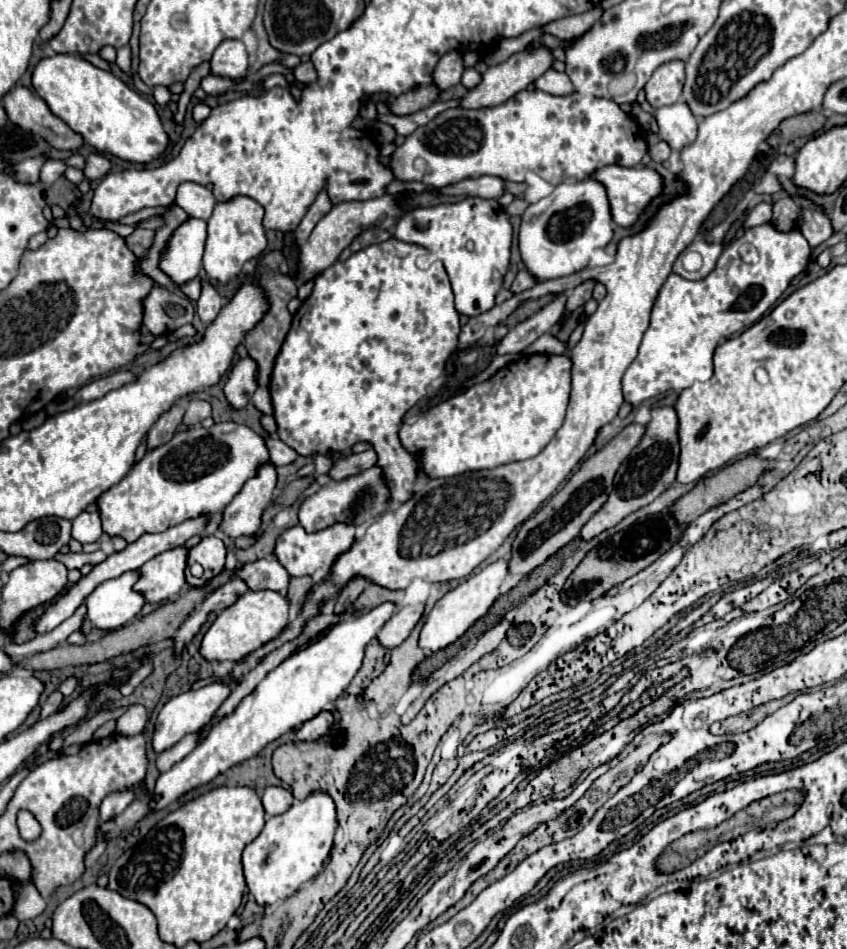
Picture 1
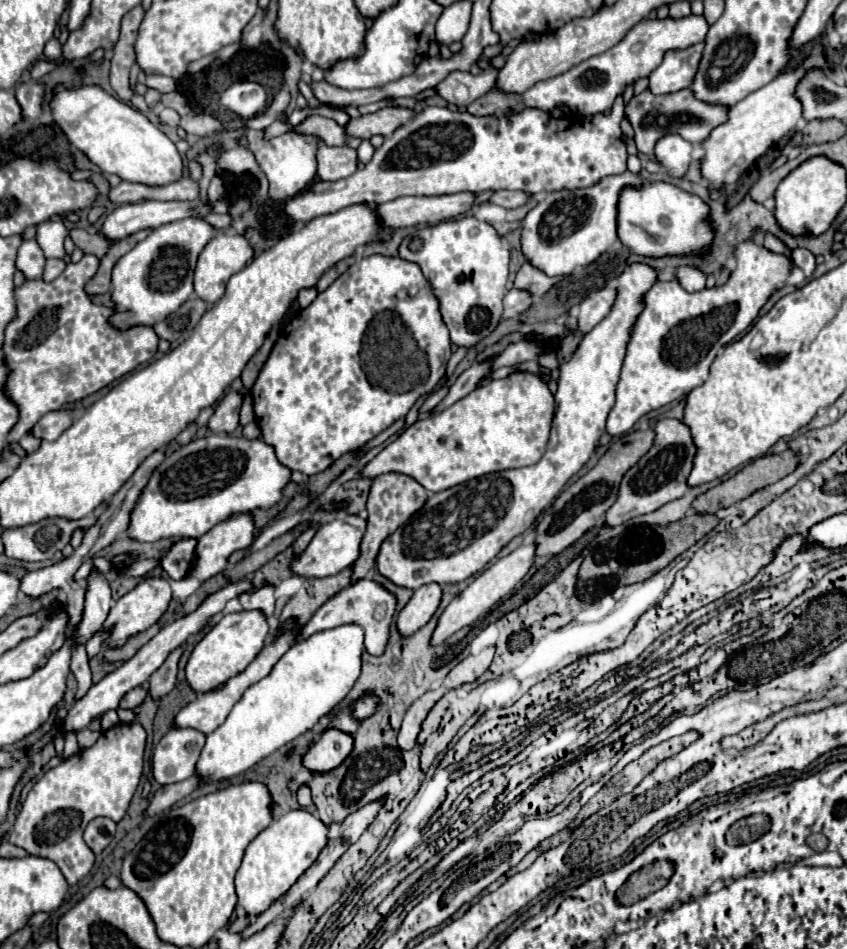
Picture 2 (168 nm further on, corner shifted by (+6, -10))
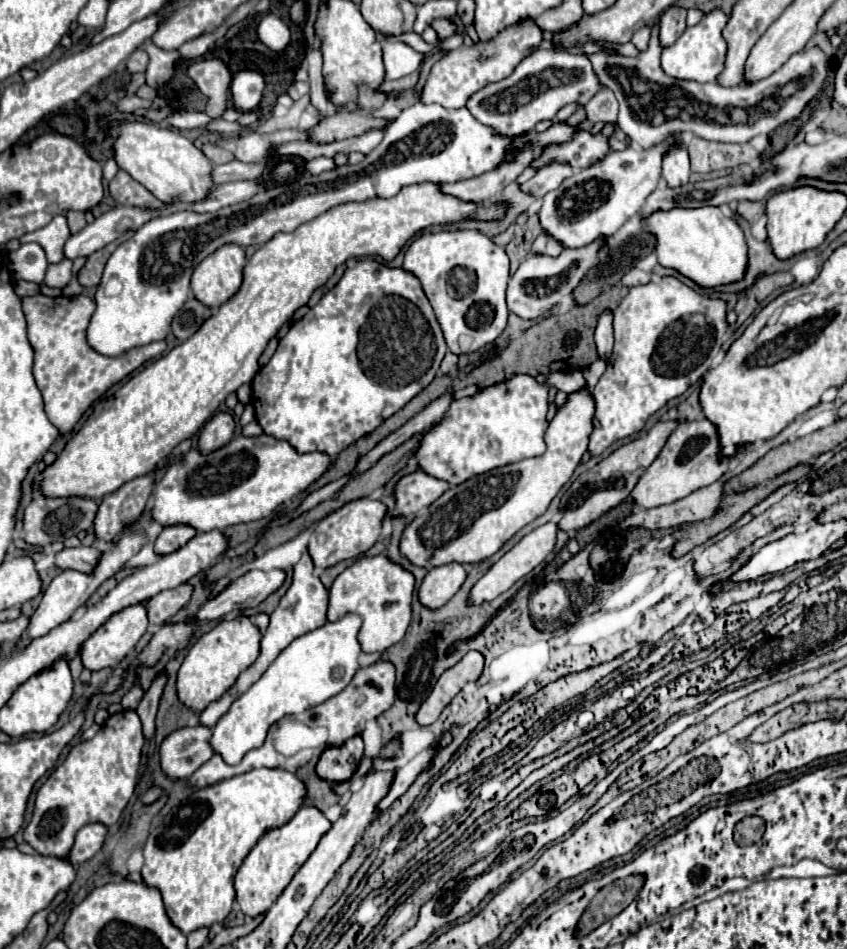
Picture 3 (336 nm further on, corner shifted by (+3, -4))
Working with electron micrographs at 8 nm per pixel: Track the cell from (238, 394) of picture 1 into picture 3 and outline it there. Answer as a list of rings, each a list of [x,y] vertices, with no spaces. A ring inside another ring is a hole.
[[[217,412],[199,434],[199,450],[207,454],[207,450],[217,450],[219,446],[225,446],[235,432],[235,420],[229,412]]]

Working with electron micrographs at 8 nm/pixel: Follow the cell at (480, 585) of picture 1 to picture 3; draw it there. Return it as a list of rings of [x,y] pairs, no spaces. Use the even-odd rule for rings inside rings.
[[[553,522],[549,524],[543,524],[539,528],[535,528],[531,534],[523,536],[509,552],[505,552],[489,570],[485,576],[479,578],[479,582],[471,588],[469,592],[469,598],[467,598],[467,604],[469,606],[479,606],[483,602],[489,602],[489,600],[495,600],[499,594],[507,592],[519,578],[523,578],[525,574],[529,574],[555,546],[555,538],[557,538],[557,526]]]

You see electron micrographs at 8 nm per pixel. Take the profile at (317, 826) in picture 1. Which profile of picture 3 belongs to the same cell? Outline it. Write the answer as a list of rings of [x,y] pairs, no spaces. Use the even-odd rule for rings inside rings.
[[[303,806],[287,824],[267,830],[251,848],[235,876],[237,904],[247,916],[259,916],[271,908],[279,894],[289,886],[295,872],[313,854],[319,840],[329,832],[331,822],[315,806]]]

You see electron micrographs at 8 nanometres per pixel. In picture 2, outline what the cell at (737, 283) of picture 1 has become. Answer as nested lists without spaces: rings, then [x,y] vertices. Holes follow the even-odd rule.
[[[746,240],[736,248],[736,262],[738,268],[734,270],[730,280],[720,288],[690,294],[678,282],[656,282],[644,294],[642,298],[644,308],[636,318],[636,324],[632,324],[624,364],[620,370],[620,380],[616,384],[616,402],[612,406],[612,412],[608,414],[606,422],[608,434],[612,436],[626,434],[644,414],[662,408],[678,398],[684,398],[696,386],[704,384],[708,380],[708,368],[714,362],[716,354],[754,322],[760,308],[766,304],[768,296],[786,282],[792,268],[788,256],[774,254],[766,250],[762,244],[756,244],[752,240]]]

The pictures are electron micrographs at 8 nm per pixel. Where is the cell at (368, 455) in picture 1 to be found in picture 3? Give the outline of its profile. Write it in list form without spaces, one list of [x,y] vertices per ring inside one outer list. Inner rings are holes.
[[[559,370],[553,372],[549,376],[549,380],[545,384],[539,384],[533,376],[529,374],[513,374],[507,380],[495,382],[491,386],[481,388],[477,394],[467,396],[467,398],[459,398],[455,400],[449,410],[443,414],[443,418],[423,434],[423,438],[419,440],[419,448],[415,450],[413,458],[417,460],[419,468],[423,472],[427,472],[433,478],[445,480],[451,486],[457,486],[459,482],[465,482],[471,476],[483,474],[487,470],[511,464],[511,462],[519,462],[523,458],[533,458],[533,456],[541,456],[545,452],[545,430],[549,426],[547,420],[548,412],[548,394],[551,387],[557,390],[563,390],[565,394],[569,394],[571,390],[579,390],[585,386],[585,378],[579,370]]]

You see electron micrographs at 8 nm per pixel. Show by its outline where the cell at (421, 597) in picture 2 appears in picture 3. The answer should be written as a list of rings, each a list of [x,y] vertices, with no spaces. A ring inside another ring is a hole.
[[[457,562],[433,568],[427,572],[423,584],[419,586],[419,602],[431,610],[437,610],[451,600],[451,596],[461,588],[463,580],[465,568]]]

